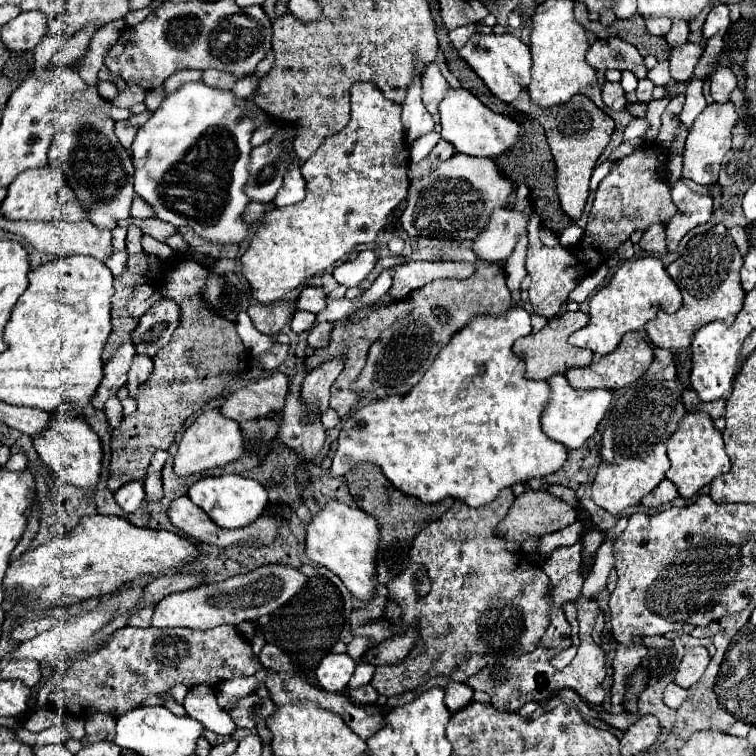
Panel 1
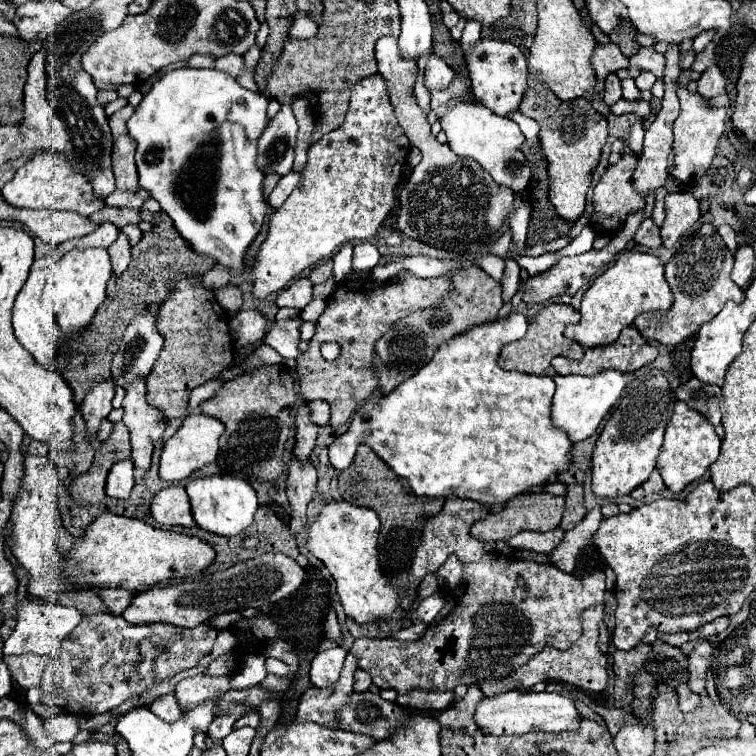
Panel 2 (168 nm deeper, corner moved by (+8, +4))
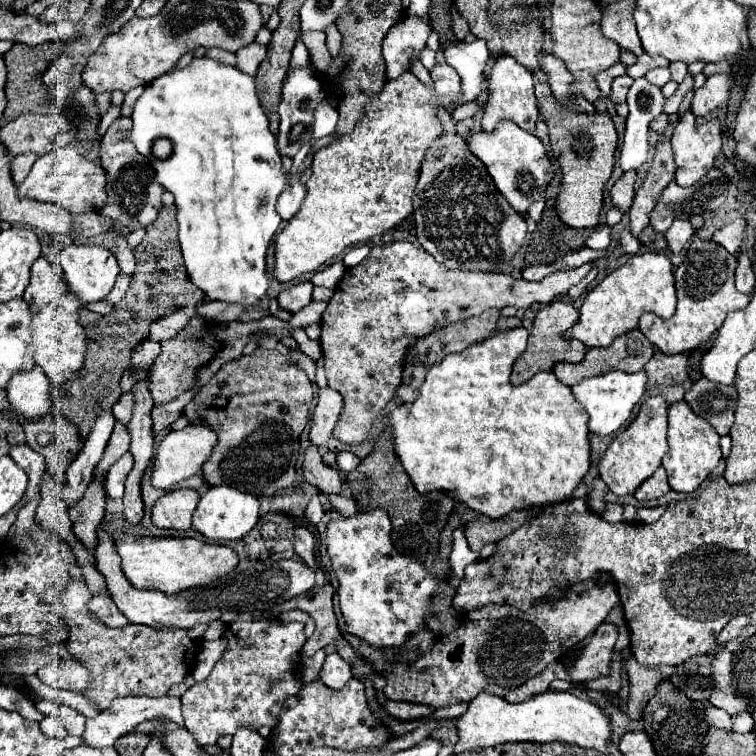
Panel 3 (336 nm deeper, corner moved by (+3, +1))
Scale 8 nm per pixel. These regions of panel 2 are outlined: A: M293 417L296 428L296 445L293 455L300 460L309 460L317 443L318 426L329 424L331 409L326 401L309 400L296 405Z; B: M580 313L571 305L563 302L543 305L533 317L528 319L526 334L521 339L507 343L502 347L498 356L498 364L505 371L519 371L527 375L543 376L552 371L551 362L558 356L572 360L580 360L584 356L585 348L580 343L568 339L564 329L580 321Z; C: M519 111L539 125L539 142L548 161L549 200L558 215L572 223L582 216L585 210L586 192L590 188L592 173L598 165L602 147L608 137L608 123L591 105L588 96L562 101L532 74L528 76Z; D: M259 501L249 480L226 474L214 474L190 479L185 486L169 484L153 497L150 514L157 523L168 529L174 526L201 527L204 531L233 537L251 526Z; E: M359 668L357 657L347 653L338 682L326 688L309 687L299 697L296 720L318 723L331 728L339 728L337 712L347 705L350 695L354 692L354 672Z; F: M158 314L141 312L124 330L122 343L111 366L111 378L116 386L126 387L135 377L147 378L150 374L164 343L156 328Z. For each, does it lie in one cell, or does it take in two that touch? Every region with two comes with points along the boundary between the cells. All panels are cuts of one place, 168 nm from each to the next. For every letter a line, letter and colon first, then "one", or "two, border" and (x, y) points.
A: two, border (308, 401), (310, 419), (317, 426)
B: one
C: one
D: two, border (185, 486), (184, 489), (188, 497), (191, 515), (197, 525)
E: one
F: one

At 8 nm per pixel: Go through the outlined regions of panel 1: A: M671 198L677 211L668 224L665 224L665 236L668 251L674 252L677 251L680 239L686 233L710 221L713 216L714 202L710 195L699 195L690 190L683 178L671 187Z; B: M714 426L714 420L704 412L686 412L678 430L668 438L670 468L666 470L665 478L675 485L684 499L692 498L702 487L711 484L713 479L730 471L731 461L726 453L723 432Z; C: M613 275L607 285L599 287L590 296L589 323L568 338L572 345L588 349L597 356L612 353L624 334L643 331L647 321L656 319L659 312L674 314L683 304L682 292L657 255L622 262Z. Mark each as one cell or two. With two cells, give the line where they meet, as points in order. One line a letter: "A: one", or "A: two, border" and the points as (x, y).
A: one
B: one
C: one

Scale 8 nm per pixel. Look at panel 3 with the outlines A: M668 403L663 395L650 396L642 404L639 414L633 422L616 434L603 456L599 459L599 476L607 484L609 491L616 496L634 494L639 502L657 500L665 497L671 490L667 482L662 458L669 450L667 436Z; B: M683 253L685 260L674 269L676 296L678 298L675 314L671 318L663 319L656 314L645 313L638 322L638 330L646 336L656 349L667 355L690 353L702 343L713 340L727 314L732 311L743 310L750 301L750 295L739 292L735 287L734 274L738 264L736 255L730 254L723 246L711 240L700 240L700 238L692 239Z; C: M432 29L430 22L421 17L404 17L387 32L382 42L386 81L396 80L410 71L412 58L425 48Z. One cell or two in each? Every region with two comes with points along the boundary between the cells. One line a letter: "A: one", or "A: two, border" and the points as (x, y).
A: two, border (661, 466), (647, 479), (634, 493)
B: one
C: one

